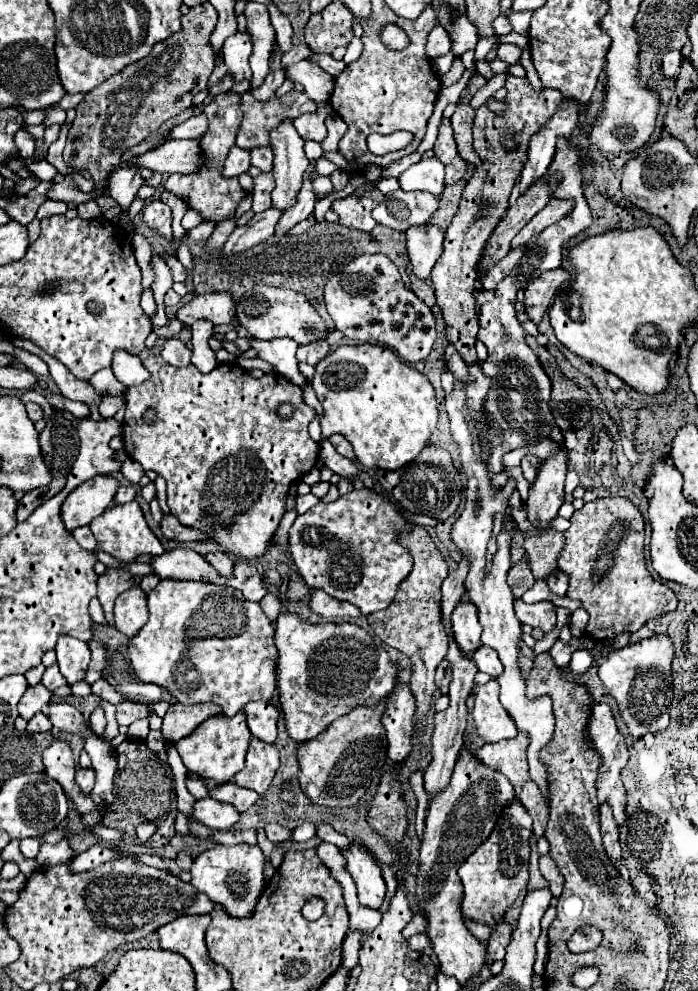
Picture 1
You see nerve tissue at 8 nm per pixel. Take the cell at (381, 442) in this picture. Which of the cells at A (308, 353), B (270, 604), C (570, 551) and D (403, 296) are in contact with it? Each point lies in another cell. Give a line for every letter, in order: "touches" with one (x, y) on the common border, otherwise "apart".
A: touches (320, 359)
B: apart
C: apart
D: touches (388, 348)

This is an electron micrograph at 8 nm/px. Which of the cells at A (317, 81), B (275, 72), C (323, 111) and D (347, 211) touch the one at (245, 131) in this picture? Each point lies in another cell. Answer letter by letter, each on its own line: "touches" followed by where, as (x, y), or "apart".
A: touches (309, 97)
B: touches (258, 99)
C: touches (306, 112)
D: apart

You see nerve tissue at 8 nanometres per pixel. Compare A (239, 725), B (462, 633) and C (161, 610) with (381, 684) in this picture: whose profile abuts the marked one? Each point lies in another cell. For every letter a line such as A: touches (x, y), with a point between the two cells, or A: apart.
A: apart
B: apart
C: touches (276, 660)

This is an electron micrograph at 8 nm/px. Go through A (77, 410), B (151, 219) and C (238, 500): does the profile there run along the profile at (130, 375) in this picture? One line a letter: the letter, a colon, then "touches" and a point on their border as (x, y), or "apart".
A: apart
B: apart
C: touches (146, 379)

